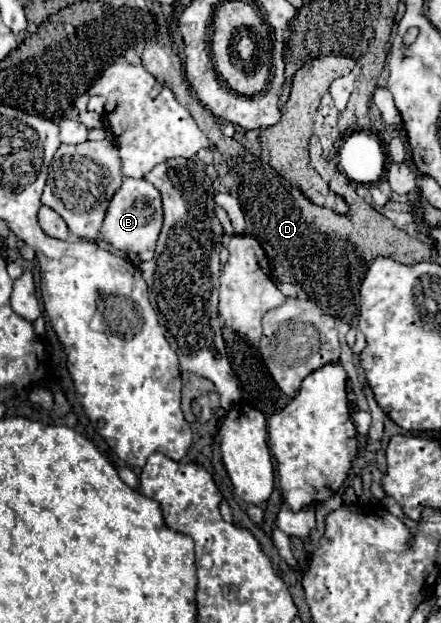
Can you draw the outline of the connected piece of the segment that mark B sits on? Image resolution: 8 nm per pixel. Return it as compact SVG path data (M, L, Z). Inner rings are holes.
M125 177L121 189L113 195L111 205L107 209L107 217L101 227L101 239L105 243L111 243L119 251L141 253L147 249L155 249L161 223L163 223L163 209L161 209L159 191L145 179Z

